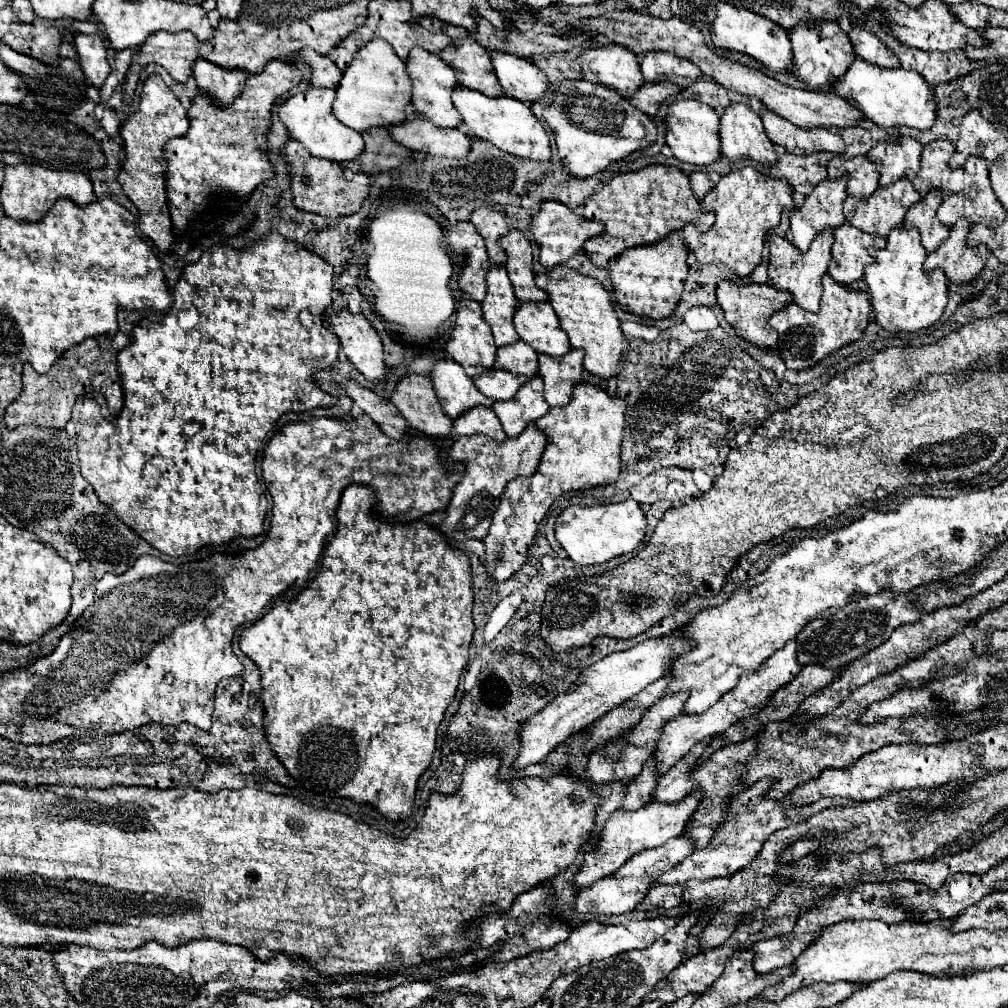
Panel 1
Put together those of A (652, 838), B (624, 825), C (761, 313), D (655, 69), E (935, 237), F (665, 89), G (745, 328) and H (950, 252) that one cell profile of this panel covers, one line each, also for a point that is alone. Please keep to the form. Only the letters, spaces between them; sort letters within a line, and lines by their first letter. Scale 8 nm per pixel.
A B
C G
D
E
F
H

